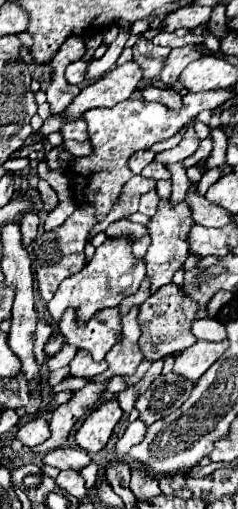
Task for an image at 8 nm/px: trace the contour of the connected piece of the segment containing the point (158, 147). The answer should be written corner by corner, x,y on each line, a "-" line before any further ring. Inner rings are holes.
184,126
182,128
182,130
180,130
180,132
178,134
176,134
176,136
173,136
172,138
170,138
168,140
156,143
150,149
155,154
158,154
158,153
160,153
164,150
174,148
174,146
178,145
178,143
182,139
182,136
184,135
184,132
186,132
186,126

